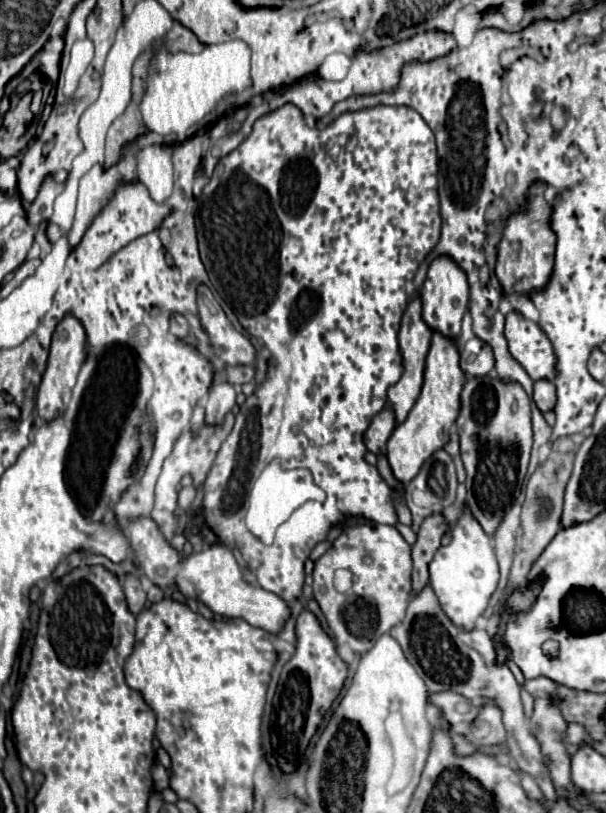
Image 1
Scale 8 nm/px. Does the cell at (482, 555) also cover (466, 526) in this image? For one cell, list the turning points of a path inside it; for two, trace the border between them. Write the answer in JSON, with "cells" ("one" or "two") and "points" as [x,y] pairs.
{"cells":"one","points":[[482,539]]}

